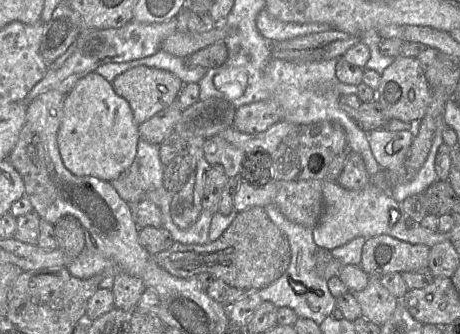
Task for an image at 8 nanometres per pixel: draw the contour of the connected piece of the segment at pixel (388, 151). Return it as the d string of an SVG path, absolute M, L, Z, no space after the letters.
M384 128L368 132L375 160L385 170L399 170L414 139L411 130L388 131Z

